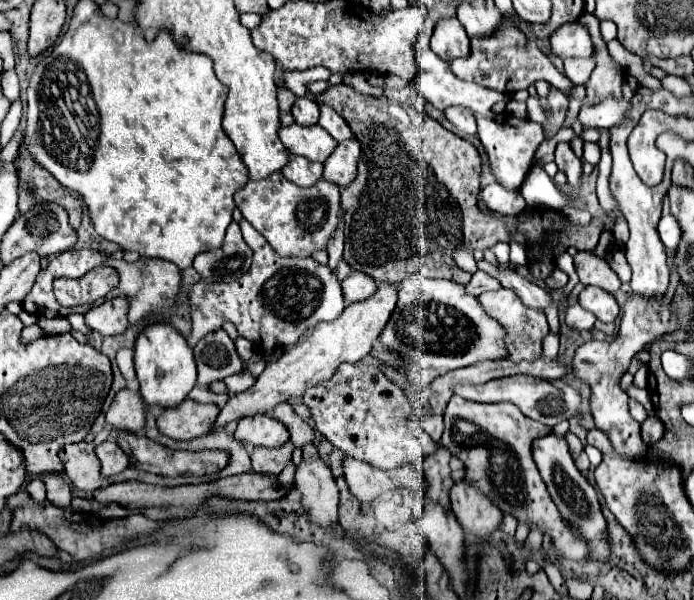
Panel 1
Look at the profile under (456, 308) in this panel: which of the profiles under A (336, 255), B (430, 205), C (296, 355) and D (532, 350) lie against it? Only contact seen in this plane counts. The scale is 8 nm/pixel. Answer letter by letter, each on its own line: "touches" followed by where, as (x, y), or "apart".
A: apart
B: touches (431, 277)
C: touches (392, 311)
D: touches (497, 323)

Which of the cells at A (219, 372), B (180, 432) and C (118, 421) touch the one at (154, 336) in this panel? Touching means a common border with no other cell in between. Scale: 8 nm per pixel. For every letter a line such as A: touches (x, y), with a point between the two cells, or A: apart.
A: touches (194, 359)
B: touches (175, 406)
C: touches (141, 397)

